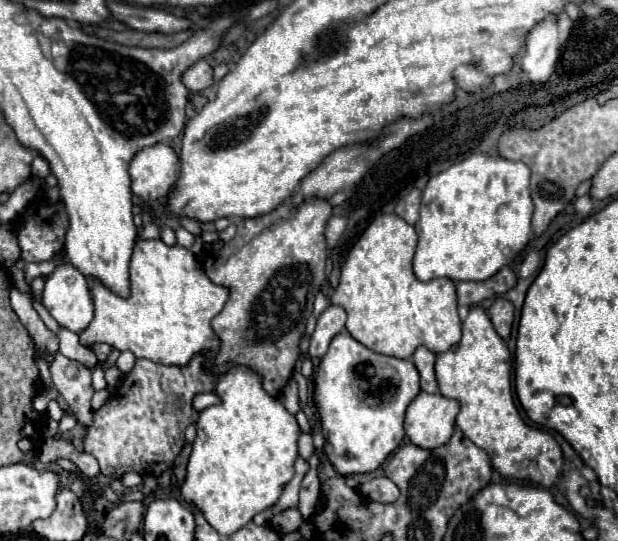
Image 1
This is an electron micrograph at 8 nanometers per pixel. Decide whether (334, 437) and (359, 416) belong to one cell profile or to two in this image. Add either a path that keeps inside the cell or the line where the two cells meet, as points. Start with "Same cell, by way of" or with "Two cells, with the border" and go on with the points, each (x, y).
Same cell, by way of (345, 425)

